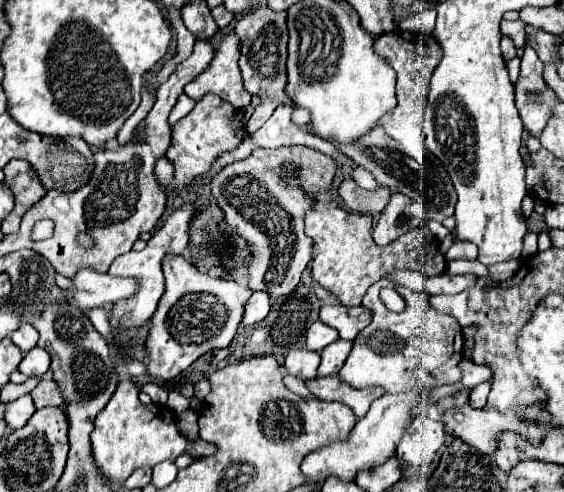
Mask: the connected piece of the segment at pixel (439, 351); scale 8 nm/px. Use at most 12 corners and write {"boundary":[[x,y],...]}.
{"boundary":[[377,281],[373,317],[339,377],[355,389],[405,393],[415,369],[461,381],[461,325],[427,293],[395,285],[391,313]]}

